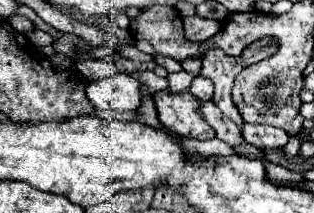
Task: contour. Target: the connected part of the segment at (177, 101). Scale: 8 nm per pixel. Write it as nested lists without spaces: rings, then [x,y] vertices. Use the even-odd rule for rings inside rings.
[[[168,89],[156,91],[154,103],[160,123],[174,135],[192,139],[212,139],[216,135],[200,113],[202,101],[194,97],[190,89],[184,89],[180,93],[170,93]]]

